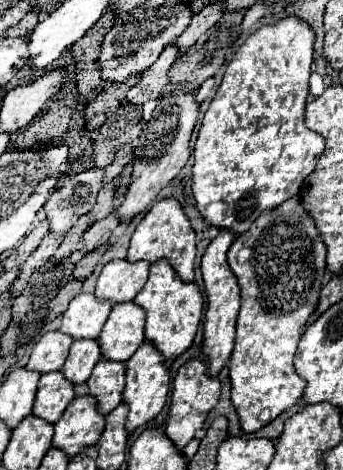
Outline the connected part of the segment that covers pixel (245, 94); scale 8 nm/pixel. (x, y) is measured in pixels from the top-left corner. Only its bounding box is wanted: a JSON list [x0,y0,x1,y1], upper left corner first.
[193,16,325,234]

